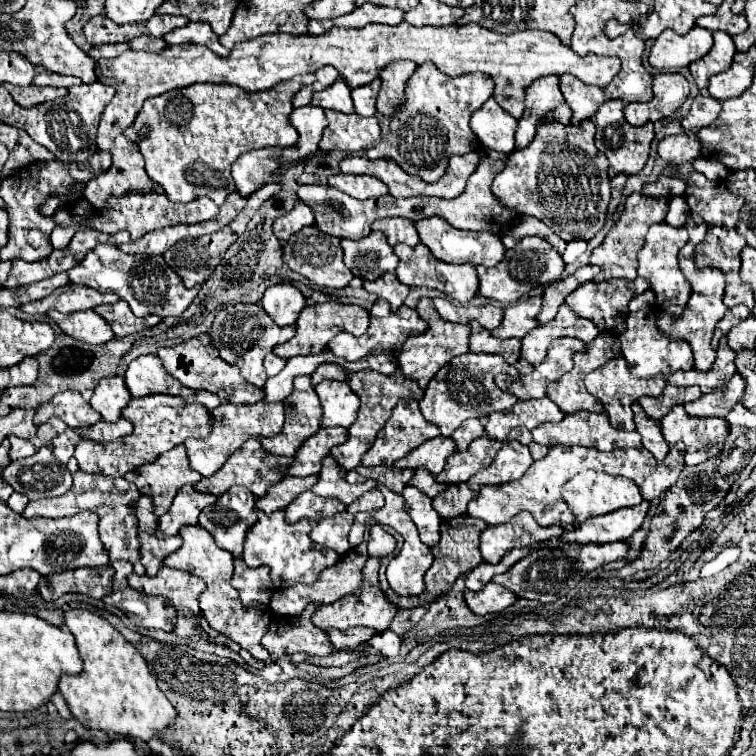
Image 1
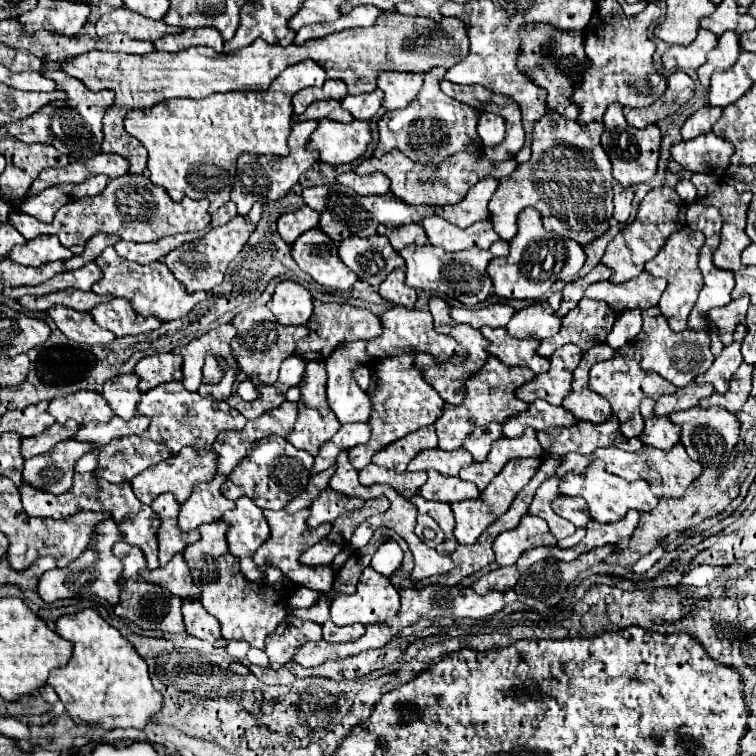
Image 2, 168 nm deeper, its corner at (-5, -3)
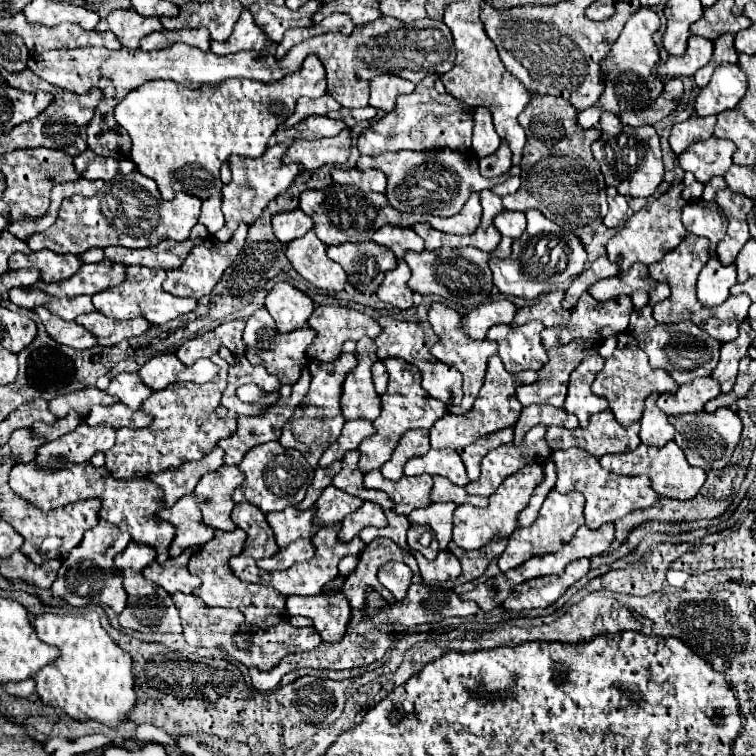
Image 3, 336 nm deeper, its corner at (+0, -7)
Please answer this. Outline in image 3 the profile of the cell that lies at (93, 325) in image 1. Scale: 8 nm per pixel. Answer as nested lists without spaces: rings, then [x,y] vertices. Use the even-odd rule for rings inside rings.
[[[35,308],[35,312],[39,314],[47,334],[65,346],[77,348],[77,350],[85,350],[85,348],[93,348],[97,346],[97,338],[93,338],[93,334],[89,334],[83,326],[79,326],[77,322],[67,322],[61,316],[45,310],[45,308]]]

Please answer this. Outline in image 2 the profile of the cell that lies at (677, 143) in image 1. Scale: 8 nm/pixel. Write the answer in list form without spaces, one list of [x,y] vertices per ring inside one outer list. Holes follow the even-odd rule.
[[[704,134],[694,140],[682,140],[672,146],[672,158],[690,172],[706,172],[712,174],[720,170],[720,176],[730,166],[730,156],[734,154],[734,146],[718,138],[716,134]]]

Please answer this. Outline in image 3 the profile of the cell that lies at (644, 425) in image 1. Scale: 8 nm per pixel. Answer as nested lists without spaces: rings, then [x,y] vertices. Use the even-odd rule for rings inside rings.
[[[651,394],[645,400],[639,438],[641,438],[641,444],[647,444],[647,446],[665,446],[669,440],[673,440],[675,430],[669,424],[667,416],[655,406],[655,400],[657,400],[657,394]]]

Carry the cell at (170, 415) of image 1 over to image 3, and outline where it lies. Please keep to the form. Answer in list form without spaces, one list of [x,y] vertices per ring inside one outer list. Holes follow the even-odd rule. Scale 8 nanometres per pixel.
[[[219,356],[211,361],[221,367],[219,374],[204,384],[173,384],[165,390],[153,392],[141,406],[145,414],[153,416],[151,426],[143,430],[117,430],[117,442],[105,452],[105,468],[119,480],[133,480],[139,476],[177,468],[189,460],[201,460],[219,440],[229,438],[237,430],[237,416],[217,418],[215,409],[221,404],[221,396],[227,386],[229,364]]]

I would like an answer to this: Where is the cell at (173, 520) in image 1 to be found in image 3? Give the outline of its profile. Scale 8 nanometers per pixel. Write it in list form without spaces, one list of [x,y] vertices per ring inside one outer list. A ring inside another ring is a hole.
[[[221,466],[219,470],[205,474],[199,484],[195,486],[193,494],[207,498],[201,502],[201,514],[203,524],[211,526],[215,530],[235,530],[235,524],[231,522],[231,510],[233,490],[243,482],[243,474],[237,466]]]

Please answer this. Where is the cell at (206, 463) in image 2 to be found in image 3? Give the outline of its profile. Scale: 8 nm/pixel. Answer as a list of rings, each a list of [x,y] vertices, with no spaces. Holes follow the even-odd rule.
[[[215,448],[199,462],[185,462],[179,470],[165,470],[161,474],[149,474],[147,480],[153,480],[163,490],[163,504],[173,506],[179,498],[193,492],[195,484],[201,480],[203,474],[215,472],[223,464],[223,450]]]

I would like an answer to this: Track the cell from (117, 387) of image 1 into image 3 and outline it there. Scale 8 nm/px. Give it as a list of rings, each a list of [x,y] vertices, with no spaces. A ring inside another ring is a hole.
[[[117,374],[109,388],[105,390],[111,396],[117,396],[125,406],[129,406],[131,410],[139,410],[141,402],[151,394],[151,390],[141,382],[139,374]]]

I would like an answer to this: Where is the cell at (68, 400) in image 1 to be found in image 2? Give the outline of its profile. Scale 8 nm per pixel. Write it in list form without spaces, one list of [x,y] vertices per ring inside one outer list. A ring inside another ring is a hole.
[[[82,390],[82,392],[74,392],[70,396],[54,398],[50,402],[48,410],[62,424],[68,418],[76,420],[78,424],[86,424],[86,422],[92,422],[92,420],[108,422],[114,416],[110,404],[100,394],[90,392],[90,390]]]

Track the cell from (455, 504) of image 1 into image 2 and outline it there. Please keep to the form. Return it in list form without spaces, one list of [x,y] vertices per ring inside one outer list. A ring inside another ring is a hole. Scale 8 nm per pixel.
[[[522,458],[518,462],[508,462],[506,468],[482,492],[482,498],[454,502],[452,512],[454,512],[454,518],[456,518],[456,528],[454,528],[456,540],[460,544],[474,544],[480,538],[480,534],[510,508],[518,490],[522,490],[530,482],[530,478],[536,474],[538,468],[540,468],[540,458]]]

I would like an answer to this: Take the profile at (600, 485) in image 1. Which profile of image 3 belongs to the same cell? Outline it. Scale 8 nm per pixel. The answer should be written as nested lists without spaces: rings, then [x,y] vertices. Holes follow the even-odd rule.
[[[569,448],[569,450],[559,450],[551,454],[551,460],[557,466],[557,484],[555,490],[561,494],[567,492],[581,492],[587,500],[584,508],[585,524],[591,530],[597,530],[599,526],[607,522],[615,522],[623,518],[625,514],[631,514],[633,510],[645,510],[651,508],[659,496],[651,488],[649,480],[645,476],[617,476],[599,466],[599,460],[581,450],[581,448]]]

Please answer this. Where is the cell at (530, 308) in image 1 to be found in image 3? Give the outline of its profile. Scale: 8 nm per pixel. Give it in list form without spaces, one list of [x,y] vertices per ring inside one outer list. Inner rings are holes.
[[[555,290],[551,294],[547,294],[541,302],[537,302],[535,306],[525,306],[525,308],[519,308],[517,314],[515,314],[515,320],[513,320],[513,326],[519,326],[519,324],[527,324],[531,320],[539,320],[545,324],[545,328],[555,328],[555,326],[565,326],[567,320],[569,320],[569,310],[563,310],[561,308],[561,302],[563,300],[563,292]]]

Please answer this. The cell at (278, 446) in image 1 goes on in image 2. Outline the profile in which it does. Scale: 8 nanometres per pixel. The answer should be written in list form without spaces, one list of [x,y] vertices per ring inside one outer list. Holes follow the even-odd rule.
[[[308,362],[306,364],[306,382],[300,386],[302,396],[298,400],[298,418],[296,424],[290,432],[290,436],[286,438],[292,446],[310,452],[312,456],[318,454],[320,446],[324,442],[328,442],[340,428],[338,418],[334,416],[332,408],[328,406],[328,398],[326,398],[326,368],[324,362]]]

